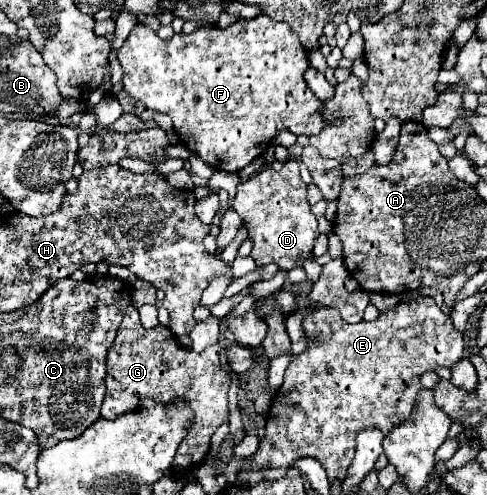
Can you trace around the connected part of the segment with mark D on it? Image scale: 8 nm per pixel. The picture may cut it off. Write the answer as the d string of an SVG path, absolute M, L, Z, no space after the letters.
M289 159L281 171L265 167L249 181L239 183L233 209L249 229L249 239L253 241L251 257L257 265L275 263L281 271L291 271L311 257L319 227L307 201L307 185L299 177L299 161Z

